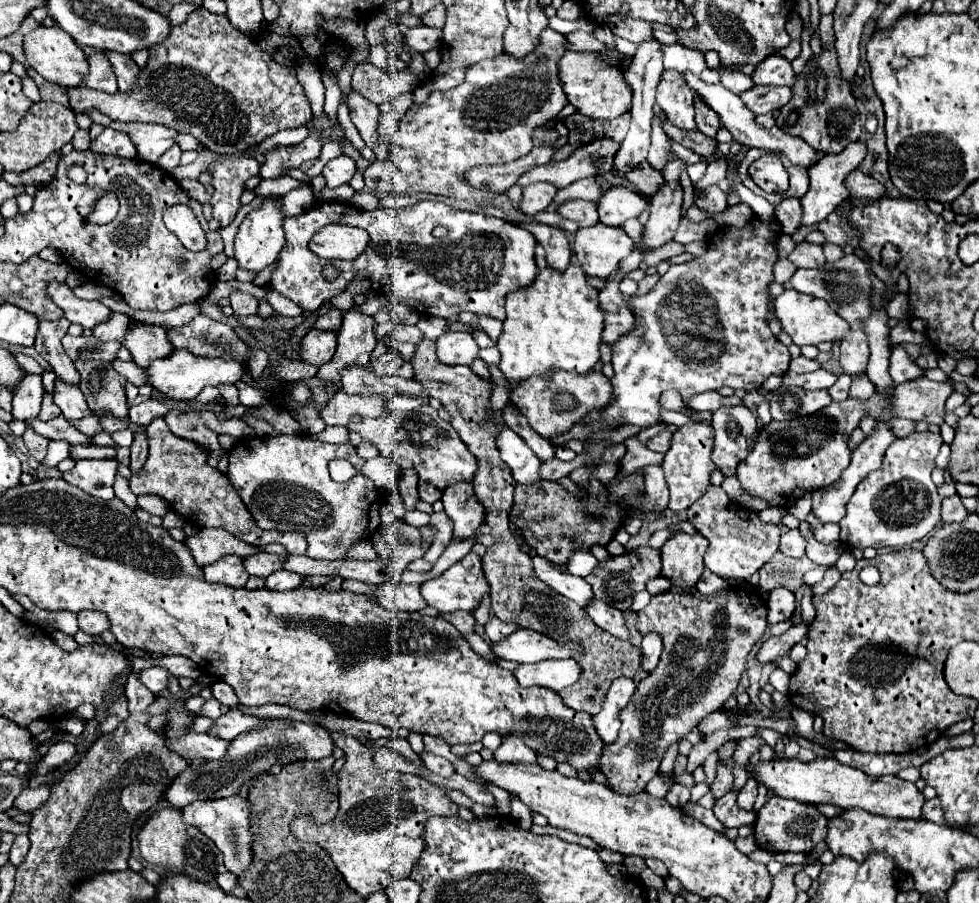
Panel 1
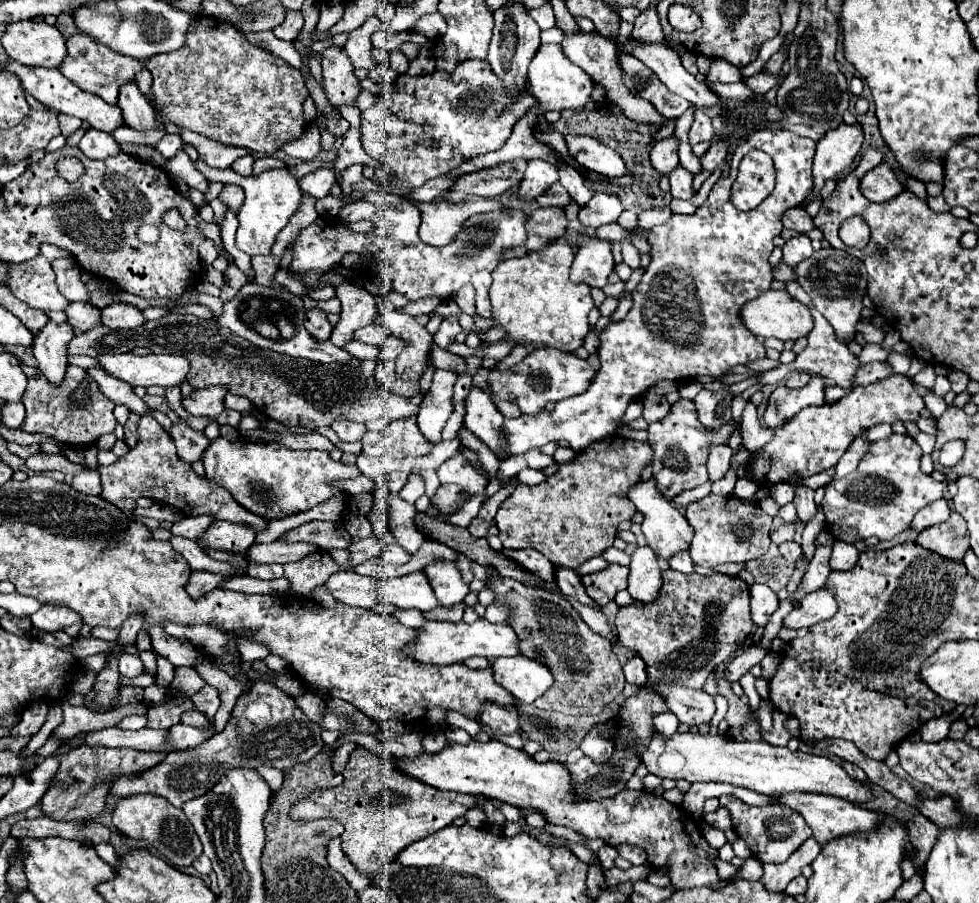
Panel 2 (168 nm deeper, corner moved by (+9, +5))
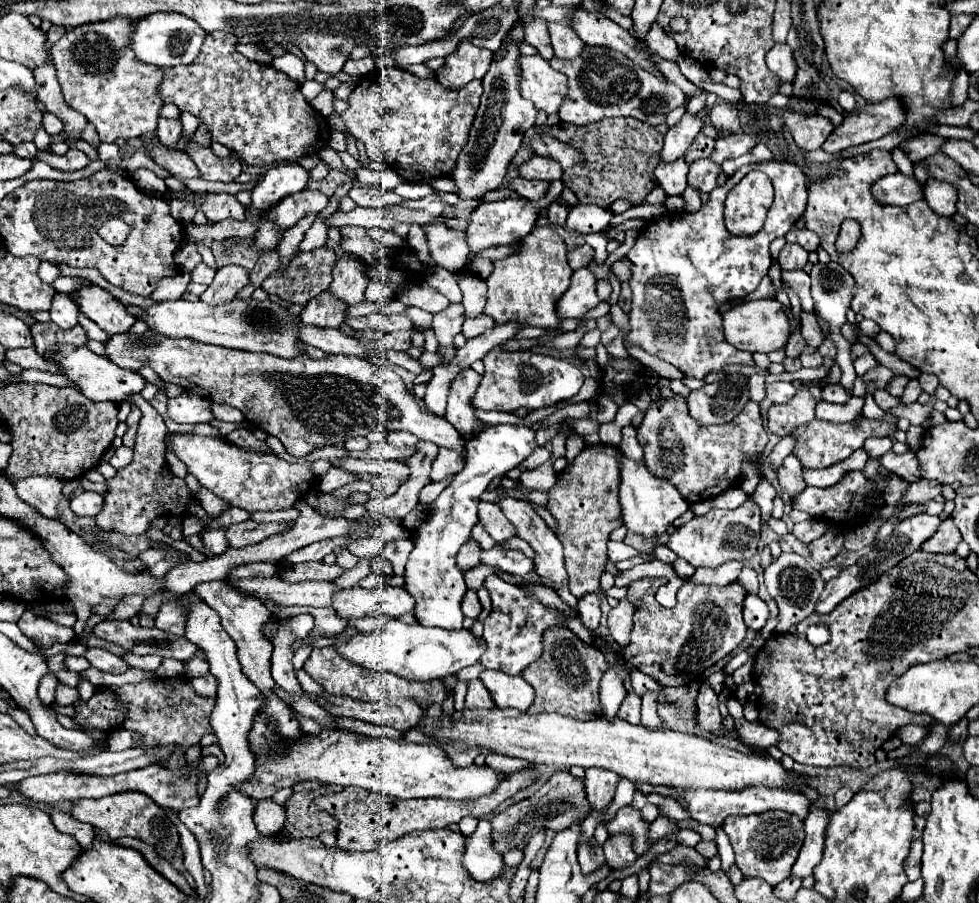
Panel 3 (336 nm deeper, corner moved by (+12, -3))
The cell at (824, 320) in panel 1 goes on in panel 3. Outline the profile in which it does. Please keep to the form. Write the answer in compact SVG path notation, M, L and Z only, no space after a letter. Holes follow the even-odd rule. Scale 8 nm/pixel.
M775 299L745 301L723 313L723 331L725 331L725 339L741 351L769 353L769 351L781 349L787 343L789 319L787 319L787 311Z

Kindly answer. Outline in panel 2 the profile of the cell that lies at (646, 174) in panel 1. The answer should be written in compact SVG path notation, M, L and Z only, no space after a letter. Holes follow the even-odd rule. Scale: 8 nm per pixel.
M566 135L564 139L568 143L570 155L586 169L598 171L608 177L620 177L626 173L626 165L622 157L616 155L616 151L612 151L610 147L604 147L602 143L598 143L596 139L572 137L572 135Z

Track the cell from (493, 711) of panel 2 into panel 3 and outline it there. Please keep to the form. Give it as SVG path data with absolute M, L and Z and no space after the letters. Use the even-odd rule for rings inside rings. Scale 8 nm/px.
M479 679L469 681L467 697L465 697L465 707L481 707L481 709L493 707L491 695L485 691L485 685Z

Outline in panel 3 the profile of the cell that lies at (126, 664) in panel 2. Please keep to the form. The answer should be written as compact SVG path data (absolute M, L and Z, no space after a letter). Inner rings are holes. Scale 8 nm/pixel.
M87 647L85 655L83 655L95 669L107 671L107 673L125 673L129 667L123 663L121 657L105 651L105 649L97 649L97 647Z

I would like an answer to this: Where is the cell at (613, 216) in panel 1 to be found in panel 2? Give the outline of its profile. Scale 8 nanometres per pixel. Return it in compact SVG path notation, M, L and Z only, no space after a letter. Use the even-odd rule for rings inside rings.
M600 191L600 193L594 193L594 197L580 209L578 219L582 225L596 229L600 225L614 223L622 211L624 211L624 207L622 207L618 195Z

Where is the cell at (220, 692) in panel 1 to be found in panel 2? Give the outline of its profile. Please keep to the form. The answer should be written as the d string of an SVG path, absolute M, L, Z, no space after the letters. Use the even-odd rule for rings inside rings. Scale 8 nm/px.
M206 685L192 697L192 701L194 701L198 711L202 711L206 717L212 719L214 713L218 711L218 707L220 707L220 691L216 687Z

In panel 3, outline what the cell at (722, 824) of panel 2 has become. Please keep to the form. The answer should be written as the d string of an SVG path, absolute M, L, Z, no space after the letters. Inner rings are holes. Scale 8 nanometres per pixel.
M699 841L699 843L695 845L695 849L697 849L697 853L699 853L699 855L703 855L707 861L709 861L709 859L713 859L713 857L719 853L719 849L717 849L717 843L715 843L715 841Z

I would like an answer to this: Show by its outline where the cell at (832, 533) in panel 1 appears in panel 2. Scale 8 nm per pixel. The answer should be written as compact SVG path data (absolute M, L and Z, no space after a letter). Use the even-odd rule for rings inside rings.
M798 487L796 489L796 497L794 497L794 505L798 511L798 519L802 521L802 525L806 525L810 519L814 519L814 515L818 513L816 503L814 503L814 491L808 487Z

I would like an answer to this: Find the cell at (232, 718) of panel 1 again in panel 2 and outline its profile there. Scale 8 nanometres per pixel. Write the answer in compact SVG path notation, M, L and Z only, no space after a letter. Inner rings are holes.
M214 719L208 721L206 729L204 727L196 729L196 727L190 727L190 725L184 725L184 723L176 723L174 727L170 727L170 735L172 735L172 743L176 743L176 747L180 747L180 749L196 747L196 745L208 741L212 735L216 735Z

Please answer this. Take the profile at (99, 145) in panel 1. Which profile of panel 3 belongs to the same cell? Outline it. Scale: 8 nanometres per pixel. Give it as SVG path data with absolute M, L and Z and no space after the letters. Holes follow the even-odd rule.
M69 149L63 157L59 157L53 152L38 151L36 160L45 161L47 165L51 165L57 171L75 171L75 169L87 167L87 163L89 163L87 155L83 151L79 151L79 149Z

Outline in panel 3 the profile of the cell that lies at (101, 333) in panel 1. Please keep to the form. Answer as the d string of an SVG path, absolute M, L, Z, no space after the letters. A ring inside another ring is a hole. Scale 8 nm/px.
M63 293L53 295L49 313L51 313L51 321L57 323L61 329L73 327L73 323L77 323L77 315L79 315L75 303L69 301L69 297L63 295Z

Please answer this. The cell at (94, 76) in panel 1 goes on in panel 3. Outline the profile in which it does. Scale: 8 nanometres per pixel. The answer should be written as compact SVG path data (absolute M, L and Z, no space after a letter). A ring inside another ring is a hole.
M127 17L87 23L85 27L67 29L67 33L51 47L65 101L95 125L101 143L127 141L143 135L149 127L155 127L149 119L157 119L159 109L163 107L159 95L163 71L161 67L141 63L135 57L131 49L133 23L135 21Z

